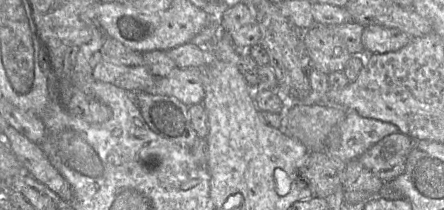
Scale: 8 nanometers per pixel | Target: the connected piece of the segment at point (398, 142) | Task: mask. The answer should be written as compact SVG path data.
M401 132L390 134L371 146L357 159L384 182L390 182L405 170L414 140Z

